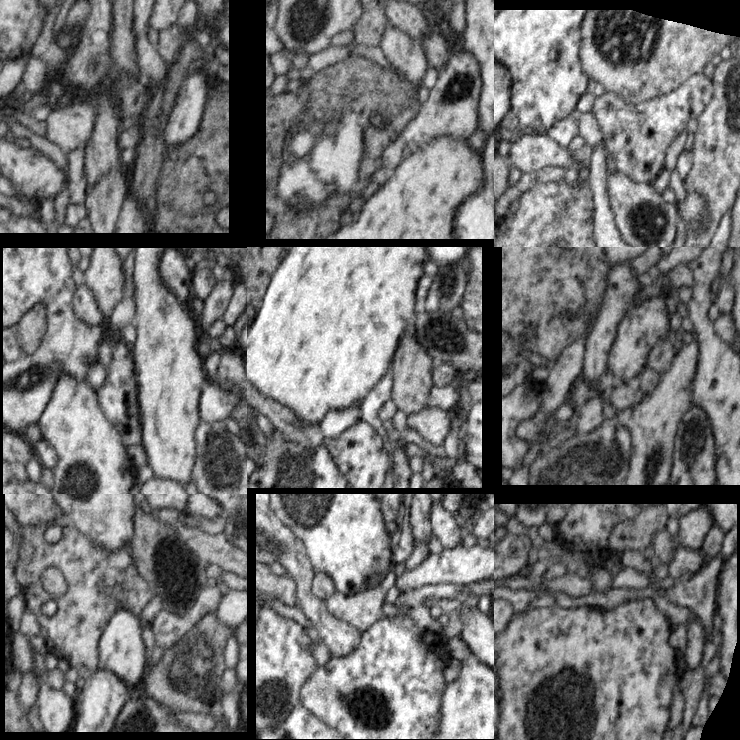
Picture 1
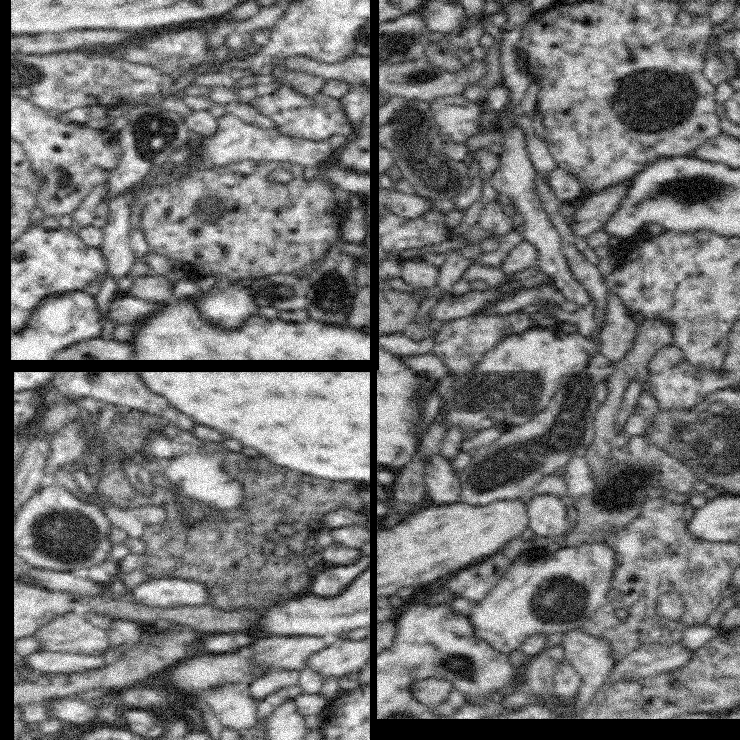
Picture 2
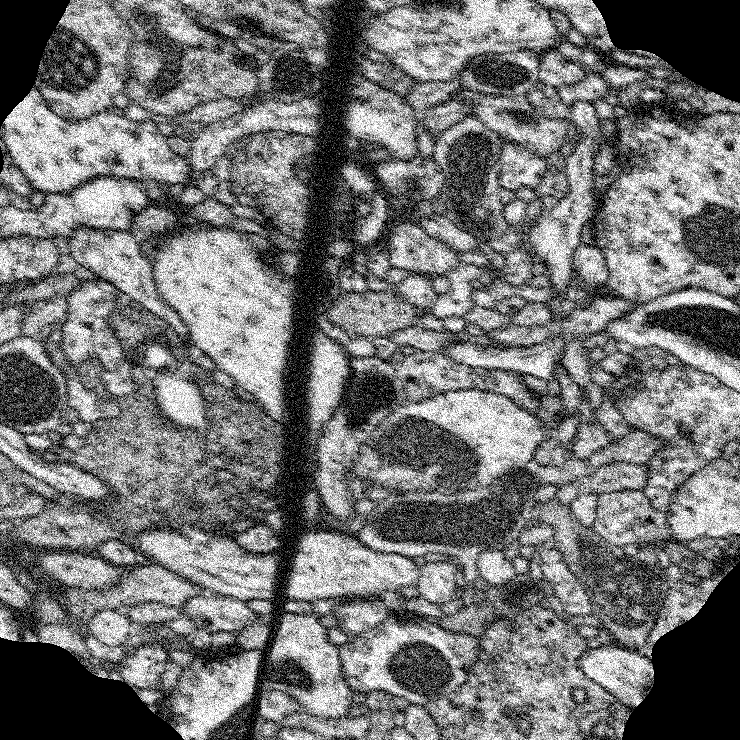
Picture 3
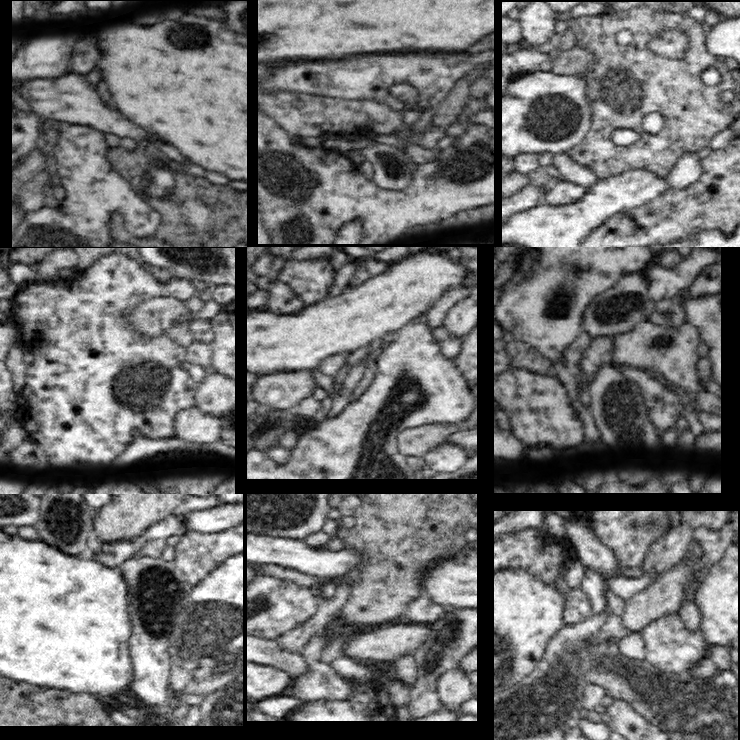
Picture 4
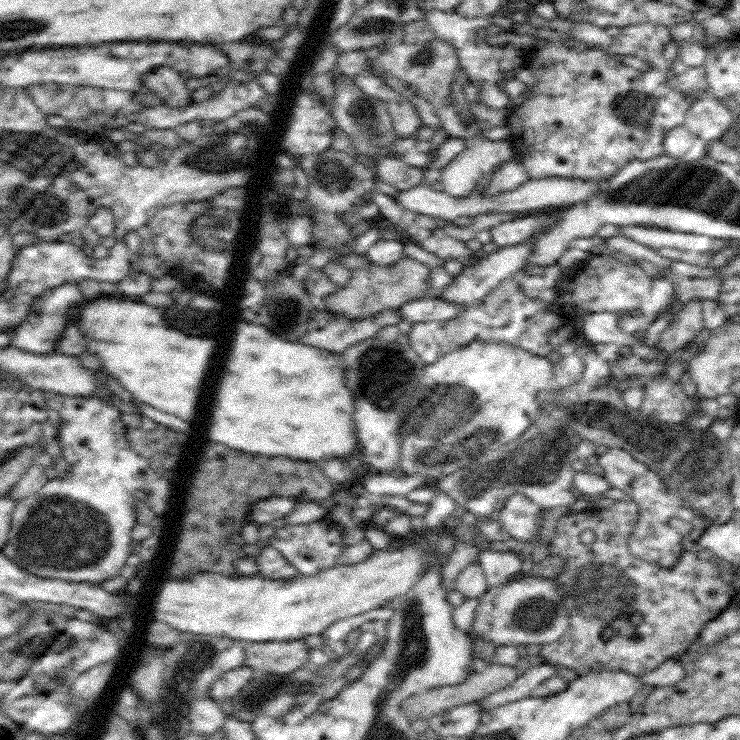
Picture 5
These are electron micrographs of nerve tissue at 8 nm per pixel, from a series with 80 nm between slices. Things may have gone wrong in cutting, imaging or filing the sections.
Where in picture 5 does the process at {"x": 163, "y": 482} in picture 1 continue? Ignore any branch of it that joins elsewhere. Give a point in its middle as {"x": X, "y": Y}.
{"x": 519, "y": 516}

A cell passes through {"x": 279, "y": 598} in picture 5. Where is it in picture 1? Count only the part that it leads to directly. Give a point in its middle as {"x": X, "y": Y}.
{"x": 168, "y": 375}

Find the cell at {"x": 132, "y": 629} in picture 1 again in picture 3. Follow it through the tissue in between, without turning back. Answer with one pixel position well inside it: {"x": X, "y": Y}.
{"x": 624, "y": 673}

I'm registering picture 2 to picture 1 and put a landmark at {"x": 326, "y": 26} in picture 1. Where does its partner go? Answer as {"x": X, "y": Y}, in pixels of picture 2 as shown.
{"x": 75, "y": 518}

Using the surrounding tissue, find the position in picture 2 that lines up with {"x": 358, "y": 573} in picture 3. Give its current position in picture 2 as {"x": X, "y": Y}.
{"x": 469, "y": 533}

